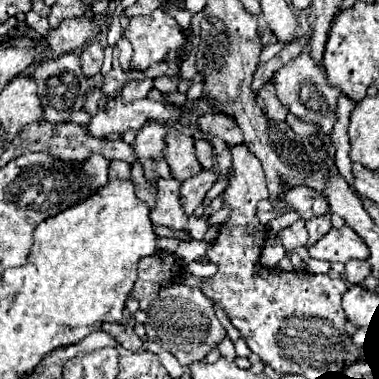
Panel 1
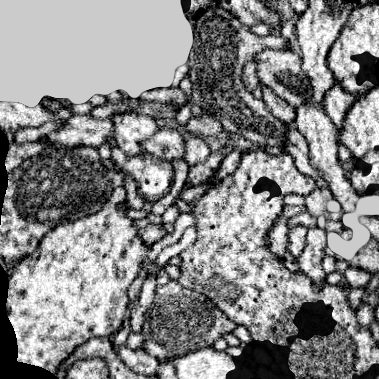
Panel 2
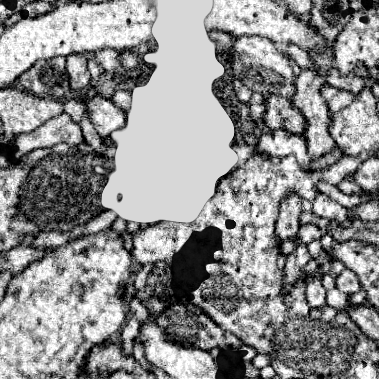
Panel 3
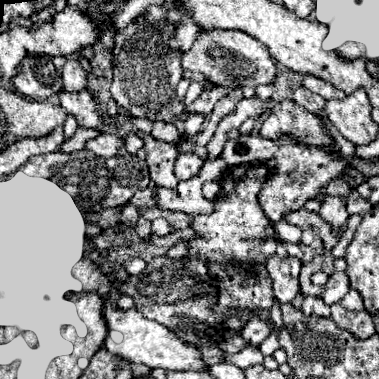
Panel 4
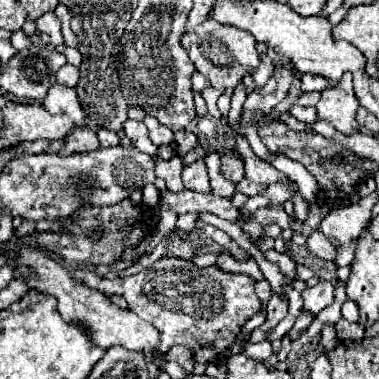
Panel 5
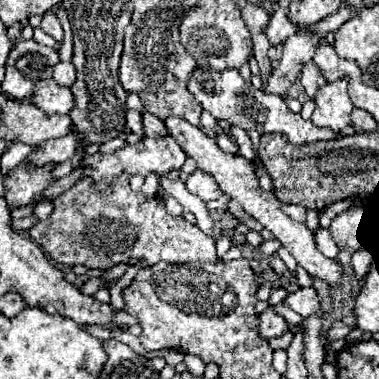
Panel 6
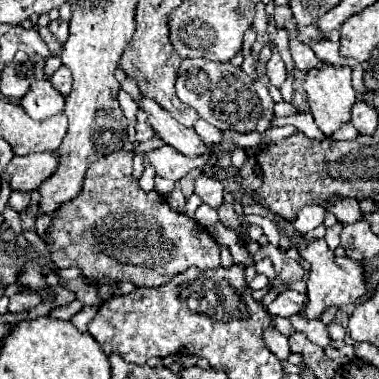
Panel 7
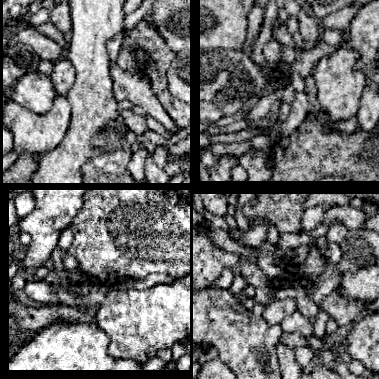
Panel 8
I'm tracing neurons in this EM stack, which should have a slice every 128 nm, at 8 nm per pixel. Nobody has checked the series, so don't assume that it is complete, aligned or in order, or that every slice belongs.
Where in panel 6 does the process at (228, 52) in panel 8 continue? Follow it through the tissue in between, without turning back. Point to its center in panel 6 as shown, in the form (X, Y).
(226, 94)

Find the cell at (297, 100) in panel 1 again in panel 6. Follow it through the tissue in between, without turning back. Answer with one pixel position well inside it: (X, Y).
(214, 30)

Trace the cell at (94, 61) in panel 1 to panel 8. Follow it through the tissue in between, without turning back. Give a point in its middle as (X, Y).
(63, 72)

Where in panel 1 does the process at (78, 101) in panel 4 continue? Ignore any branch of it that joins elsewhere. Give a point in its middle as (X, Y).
(149, 141)

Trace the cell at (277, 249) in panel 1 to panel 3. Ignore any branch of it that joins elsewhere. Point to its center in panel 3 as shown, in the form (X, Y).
(287, 226)

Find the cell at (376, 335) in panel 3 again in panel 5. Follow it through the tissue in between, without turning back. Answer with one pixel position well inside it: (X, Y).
(347, 331)

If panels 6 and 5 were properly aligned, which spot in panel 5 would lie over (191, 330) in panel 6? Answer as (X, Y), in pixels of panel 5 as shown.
(193, 334)

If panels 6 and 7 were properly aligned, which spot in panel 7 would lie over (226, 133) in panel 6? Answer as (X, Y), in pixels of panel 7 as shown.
(221, 132)

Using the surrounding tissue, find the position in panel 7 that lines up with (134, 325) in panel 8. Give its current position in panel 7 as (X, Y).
(125, 335)

